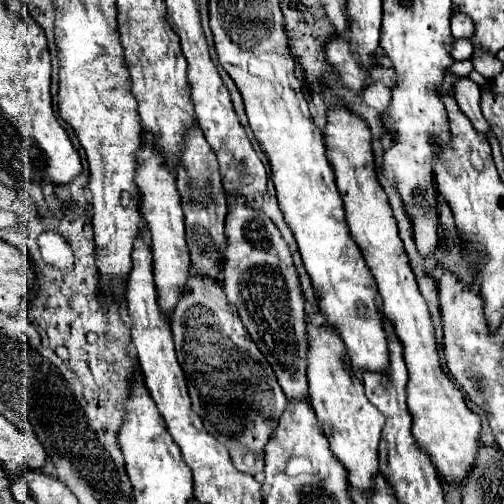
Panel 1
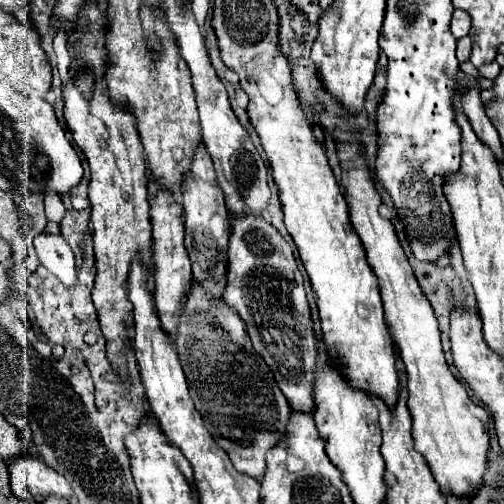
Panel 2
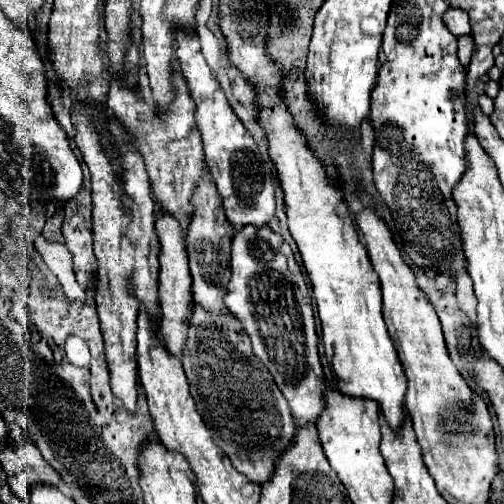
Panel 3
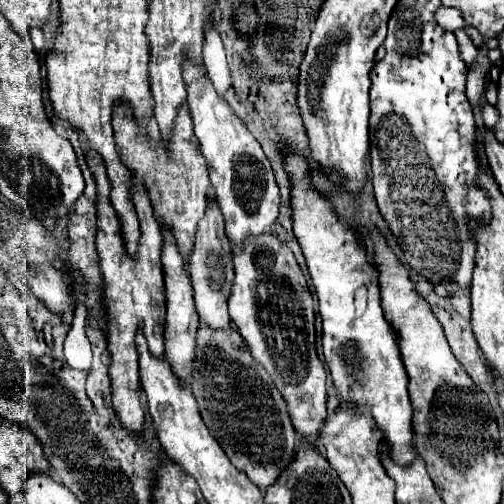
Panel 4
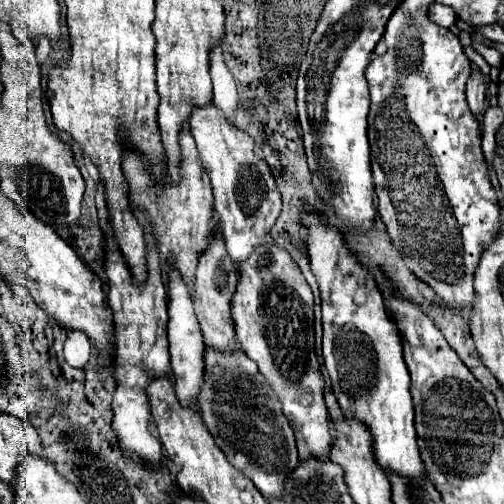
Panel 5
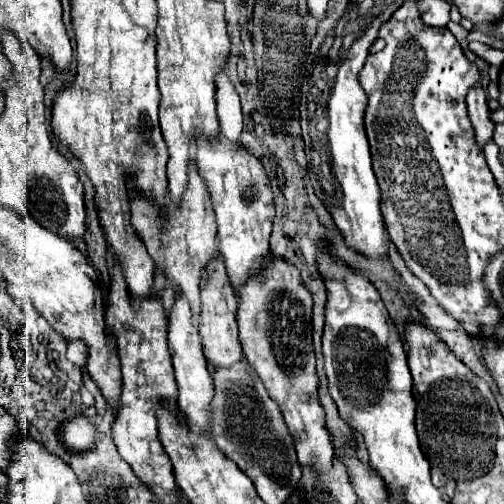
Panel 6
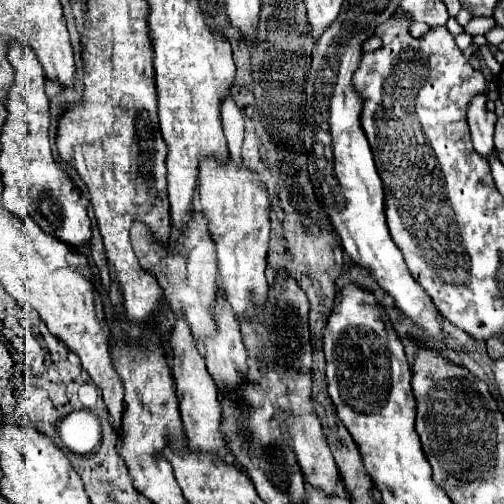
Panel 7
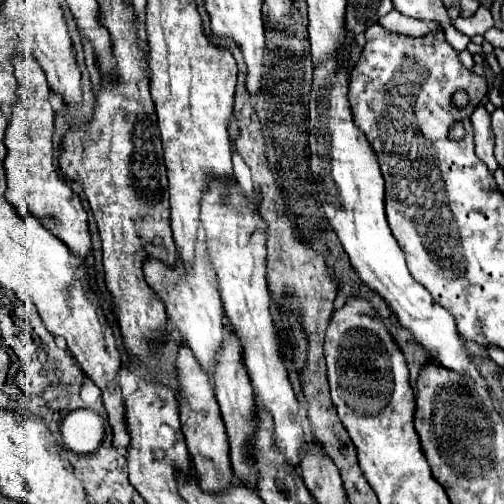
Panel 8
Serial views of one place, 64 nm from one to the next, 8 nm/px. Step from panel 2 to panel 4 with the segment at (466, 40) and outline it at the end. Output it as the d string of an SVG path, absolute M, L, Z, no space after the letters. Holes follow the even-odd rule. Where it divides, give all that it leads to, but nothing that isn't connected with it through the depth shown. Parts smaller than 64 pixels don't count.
M458 29L454 34L458 42L460 57L467 65L473 63L478 56L478 50L474 46L472 40L464 29Z

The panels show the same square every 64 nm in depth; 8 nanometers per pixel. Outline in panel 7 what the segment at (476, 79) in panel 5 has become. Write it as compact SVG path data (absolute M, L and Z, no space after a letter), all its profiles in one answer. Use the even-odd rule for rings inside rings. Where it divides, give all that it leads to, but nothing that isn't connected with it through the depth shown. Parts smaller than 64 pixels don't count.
M484 94L476 96L468 108L468 126L472 132L474 148L484 158L490 158L494 150L494 142L492 142L494 124L496 124L496 114L486 108L486 96Z

